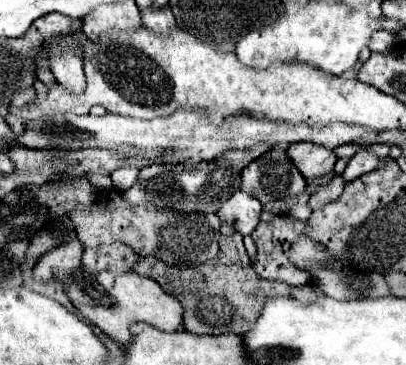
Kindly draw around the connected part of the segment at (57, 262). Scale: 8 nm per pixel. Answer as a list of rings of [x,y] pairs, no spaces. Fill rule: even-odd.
[[[75,236],[65,244],[59,244],[57,248],[49,250],[39,258],[39,262],[33,268],[35,280],[49,280],[57,278],[63,280],[69,274],[73,274],[81,266],[81,256],[83,256],[83,244]]]

